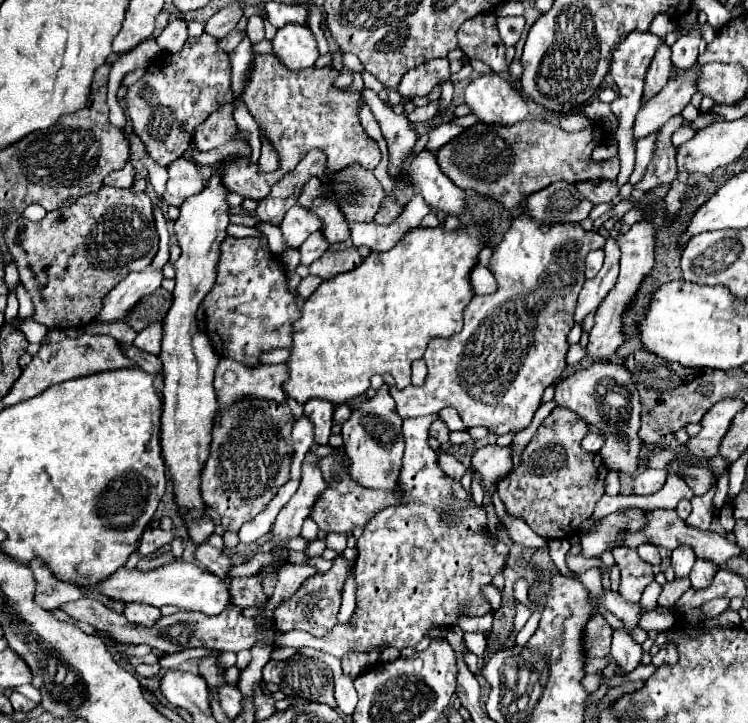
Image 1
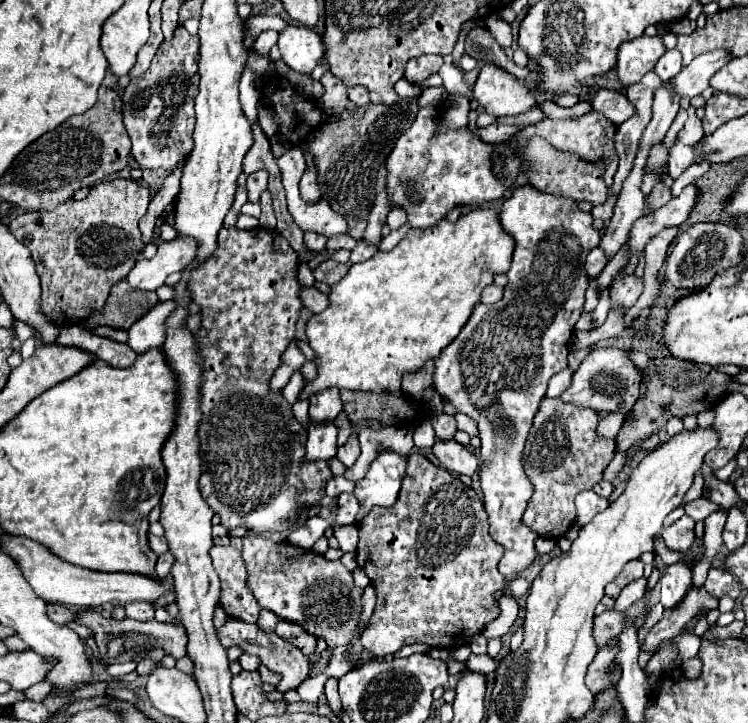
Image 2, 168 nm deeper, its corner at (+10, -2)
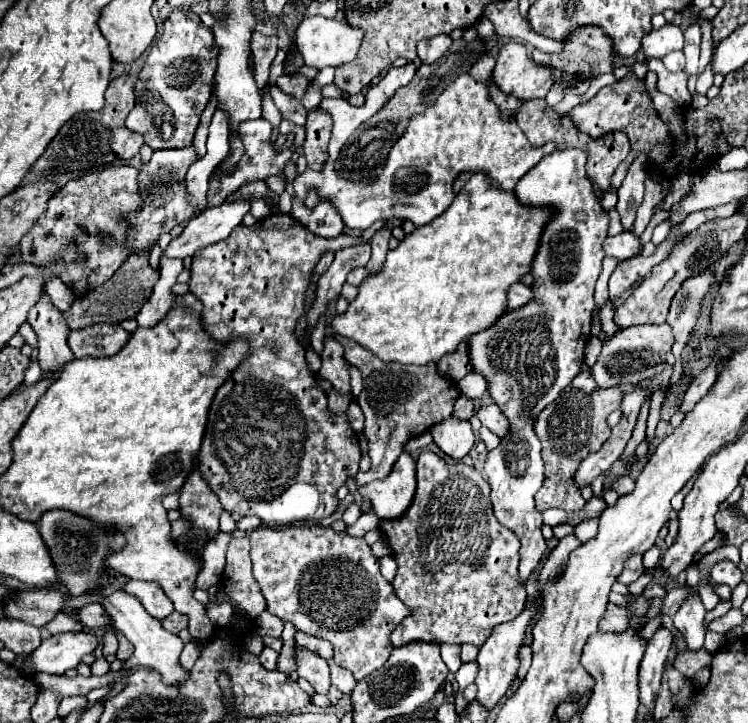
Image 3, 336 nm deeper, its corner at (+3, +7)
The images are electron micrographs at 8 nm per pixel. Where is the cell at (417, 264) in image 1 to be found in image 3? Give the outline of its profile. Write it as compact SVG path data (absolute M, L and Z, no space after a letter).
M475 173L445 213L433 219L433 223L417 227L397 249L387 253L383 271L367 277L359 285L359 295L349 303L347 313L333 319L333 331L357 341L383 361L399 361L405 365L439 361L443 355L453 353L469 335L493 327L507 311L505 291L531 271L541 231L551 217L551 207L525 207L519 203L515 191L501 191L499 187L493 187L485 175Z

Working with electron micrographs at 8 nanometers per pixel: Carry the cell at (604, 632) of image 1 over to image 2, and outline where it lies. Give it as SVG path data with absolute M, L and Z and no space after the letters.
M606 610L604 614L594 618L594 640L598 648L606 646L606 642L622 632L624 626L624 616L616 610Z

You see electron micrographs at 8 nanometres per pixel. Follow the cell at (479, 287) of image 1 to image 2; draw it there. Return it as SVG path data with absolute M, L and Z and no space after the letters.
M490 284L490 286L486 286L484 290L482 290L482 302L484 304L494 304L494 302L498 302L502 298L502 288L498 288L498 286L494 286L494 284Z

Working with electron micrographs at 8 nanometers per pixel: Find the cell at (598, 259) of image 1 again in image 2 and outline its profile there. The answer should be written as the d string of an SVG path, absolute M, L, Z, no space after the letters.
M602 248L590 250L590 254L588 254L588 258L586 258L586 264L584 264L586 274L588 274L590 278L596 278L596 276L600 274L600 270L604 268L604 264L606 264L606 256L604 256Z

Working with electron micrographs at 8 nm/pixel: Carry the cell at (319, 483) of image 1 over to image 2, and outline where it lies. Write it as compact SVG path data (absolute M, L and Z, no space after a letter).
M310 422L304 460L314 462L314 460L328 460L332 456L336 456L336 426L332 422L322 426Z

